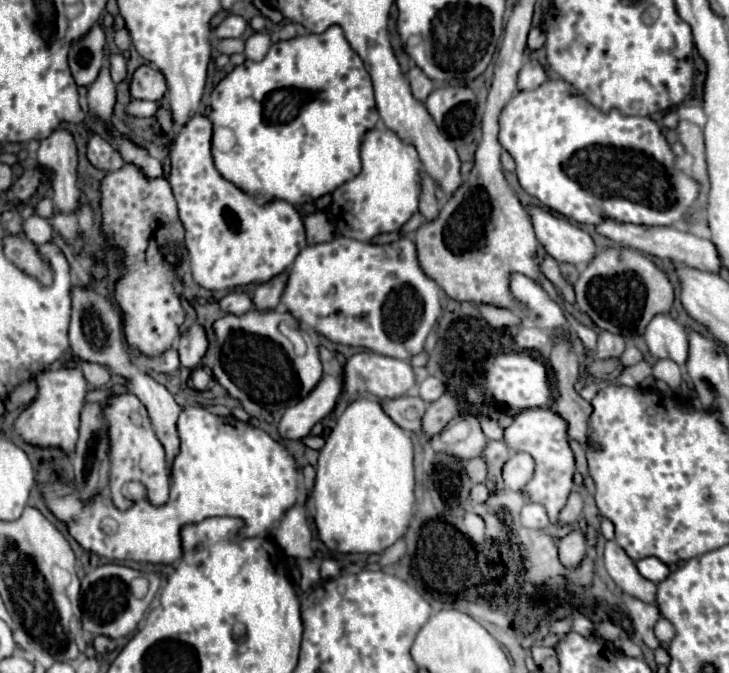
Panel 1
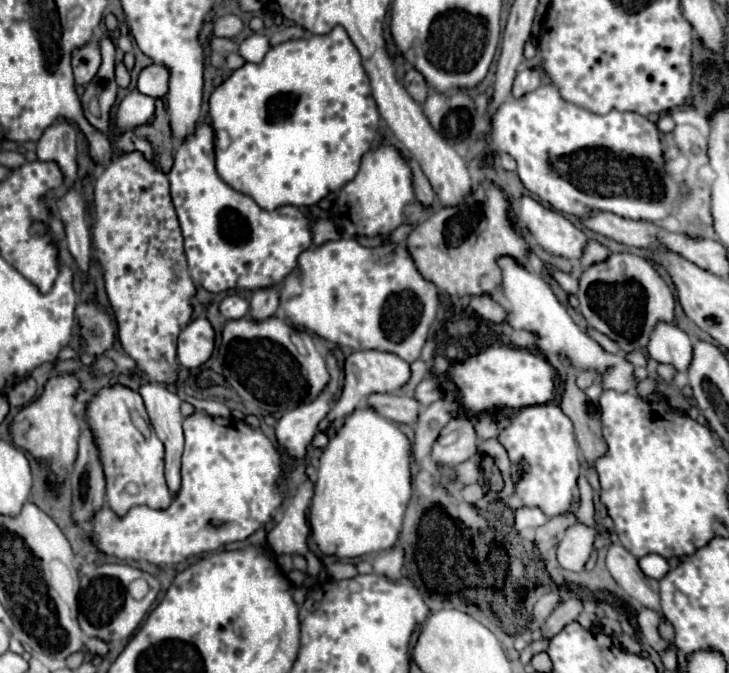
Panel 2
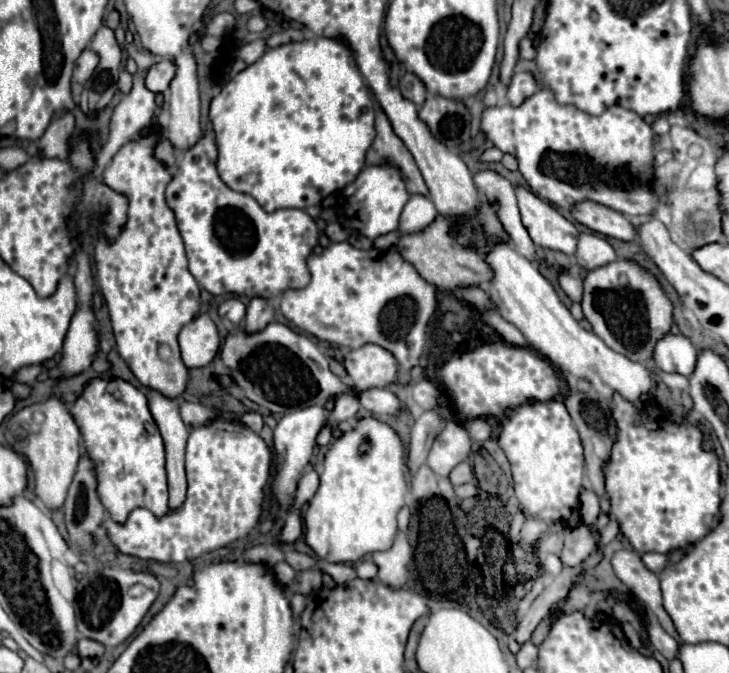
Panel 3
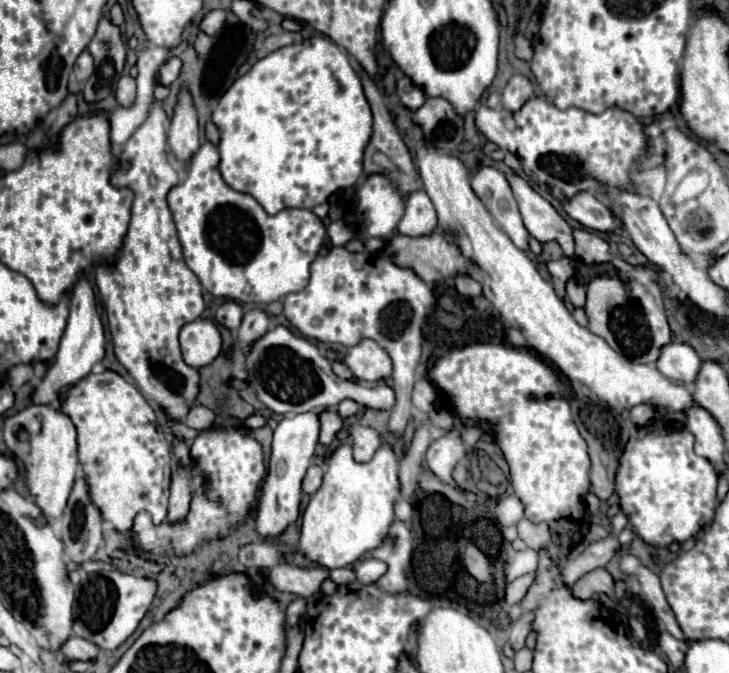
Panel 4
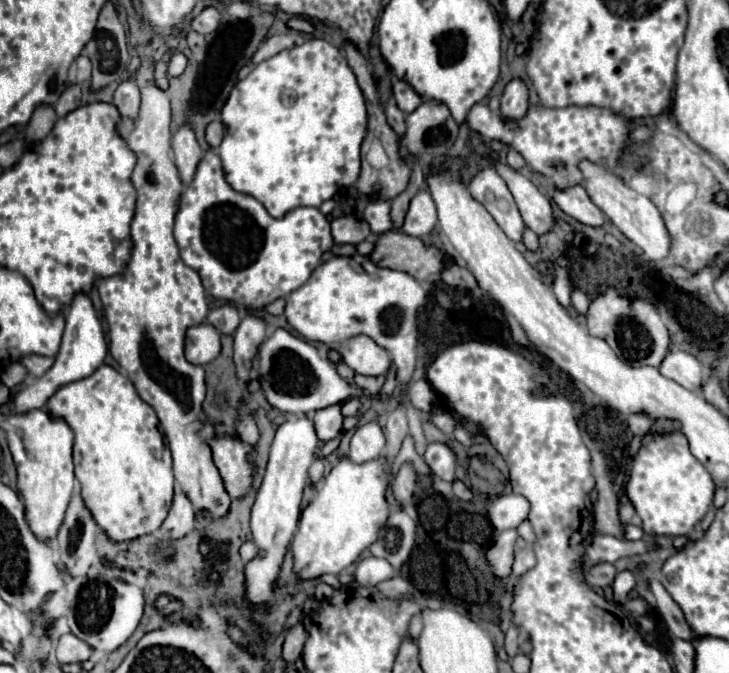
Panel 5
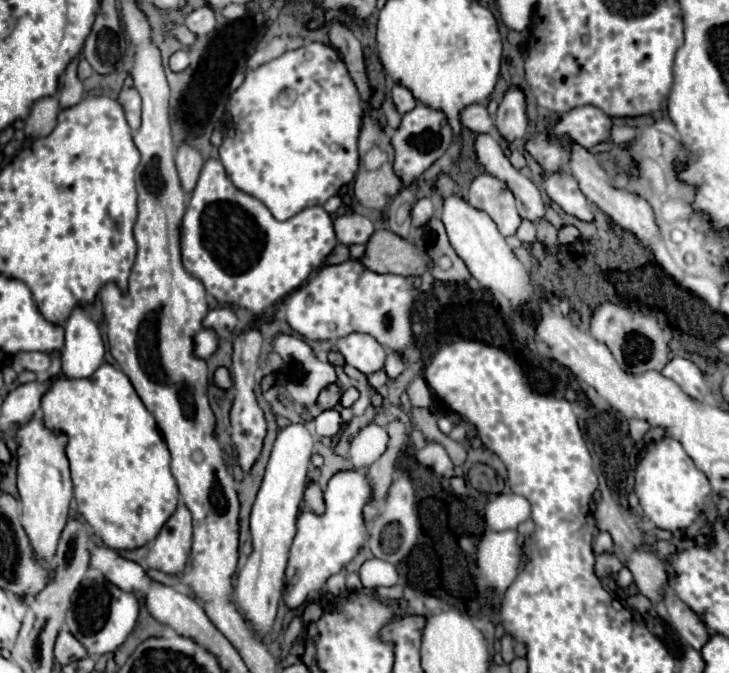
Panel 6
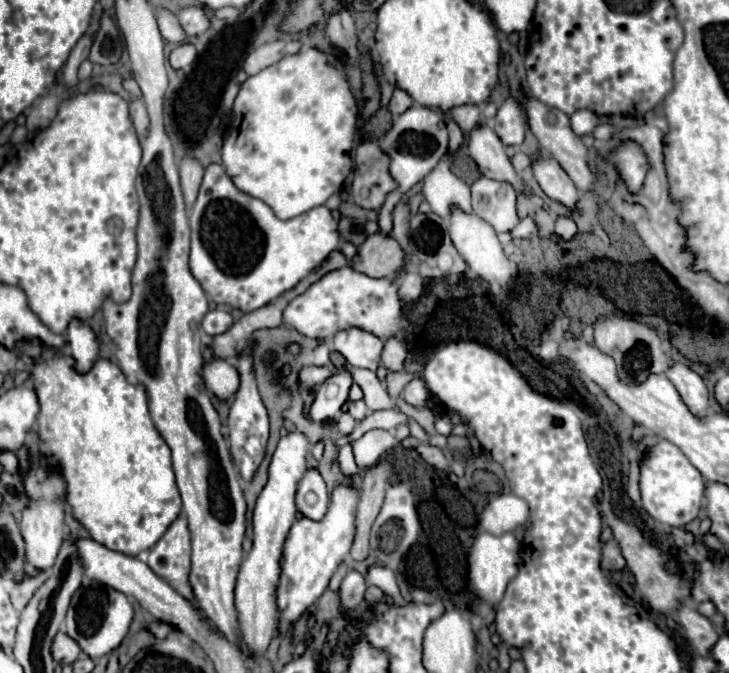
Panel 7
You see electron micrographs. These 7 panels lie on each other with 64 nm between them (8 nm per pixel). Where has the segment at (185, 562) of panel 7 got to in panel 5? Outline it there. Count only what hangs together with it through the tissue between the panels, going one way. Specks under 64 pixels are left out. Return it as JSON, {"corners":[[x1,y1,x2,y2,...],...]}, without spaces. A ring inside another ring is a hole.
{"corners":[[174,490,174,498,172,498,172,508,168,512,168,518,164,520,164,524,158,530,160,538,180,538,184,534,188,534,194,528,194,508,192,502,188,500,188,496,184,496,182,490]]}

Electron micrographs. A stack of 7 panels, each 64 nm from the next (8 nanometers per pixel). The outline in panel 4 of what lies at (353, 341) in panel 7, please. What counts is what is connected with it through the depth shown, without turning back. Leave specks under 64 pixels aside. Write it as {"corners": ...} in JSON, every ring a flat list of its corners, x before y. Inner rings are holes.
{"corners":[[362,340,348,348,344,364,352,370,356,380,378,384,392,376,392,360,374,340]]}

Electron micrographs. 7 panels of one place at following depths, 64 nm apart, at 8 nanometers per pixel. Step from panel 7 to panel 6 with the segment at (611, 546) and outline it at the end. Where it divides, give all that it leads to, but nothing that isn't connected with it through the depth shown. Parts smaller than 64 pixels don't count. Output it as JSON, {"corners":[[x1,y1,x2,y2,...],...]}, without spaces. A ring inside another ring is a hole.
{"corners":[[600,554,596,558,596,564,594,564,594,572,598,578,600,576,612,576,612,574,616,576,620,572,620,568,622,568,620,560,616,556,610,556,610,554]]}

